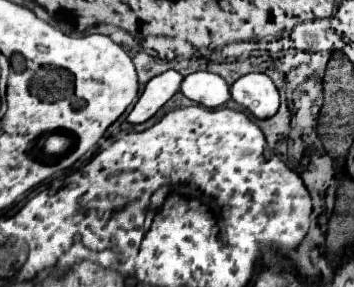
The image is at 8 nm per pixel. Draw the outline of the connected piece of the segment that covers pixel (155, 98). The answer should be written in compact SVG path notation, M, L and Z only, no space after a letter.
M164 71L156 77L152 77L146 87L144 87L144 93L140 95L138 103L134 105L134 109L128 113L128 123L132 125L138 125L138 123L144 123L148 121L178 89L180 89L180 83L182 83L182 75L178 71Z

